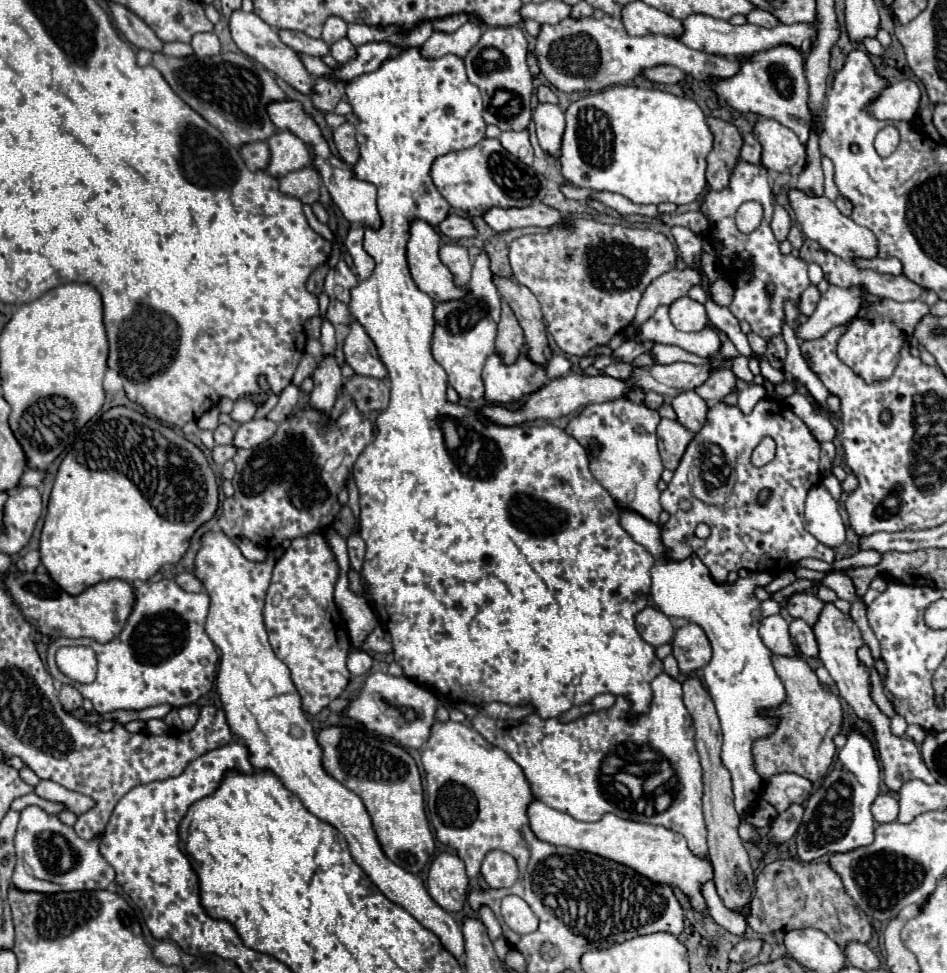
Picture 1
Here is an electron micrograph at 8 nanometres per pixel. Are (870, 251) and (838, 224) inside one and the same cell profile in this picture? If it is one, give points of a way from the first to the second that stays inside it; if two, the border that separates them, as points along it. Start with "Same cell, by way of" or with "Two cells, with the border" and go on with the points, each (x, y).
Same cell, by way of (842, 238), (832, 226)

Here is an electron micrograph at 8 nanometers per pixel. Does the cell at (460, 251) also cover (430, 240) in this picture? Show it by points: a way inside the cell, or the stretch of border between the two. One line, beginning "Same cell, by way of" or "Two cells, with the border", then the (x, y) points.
Two cells, with the border (443, 245), (441, 245), (439, 251), (440, 260), (452, 273), (454, 284), (465, 289)

